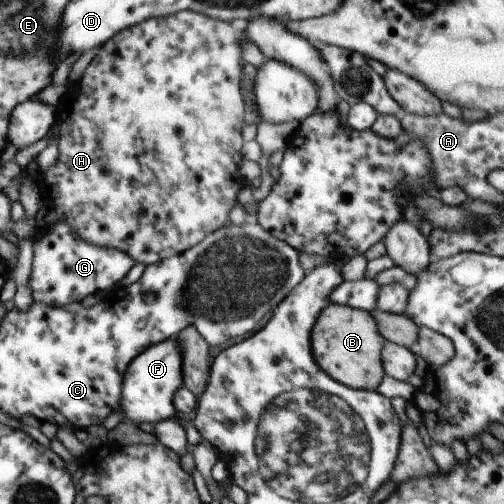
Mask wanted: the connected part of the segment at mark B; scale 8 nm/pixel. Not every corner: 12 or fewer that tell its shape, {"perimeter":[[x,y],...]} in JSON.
{"perimeter":[[330,303],[310,337],[317,366],[378,389],[387,341],[370,312]]}

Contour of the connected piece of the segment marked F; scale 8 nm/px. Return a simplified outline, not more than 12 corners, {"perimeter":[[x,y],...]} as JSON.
{"perimeter":[[176,338],[132,360],[119,403],[125,421],[176,419],[184,386]]}

